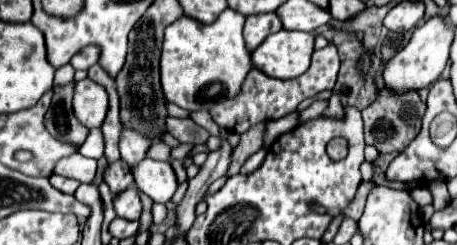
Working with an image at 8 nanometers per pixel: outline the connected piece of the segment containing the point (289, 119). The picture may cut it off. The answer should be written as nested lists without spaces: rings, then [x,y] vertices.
[[[288,114],[280,120],[272,120],[266,124],[266,130],[264,130],[264,148],[268,148],[278,136],[282,136],[284,132],[288,132],[290,128],[294,128],[298,122],[298,114]]]

